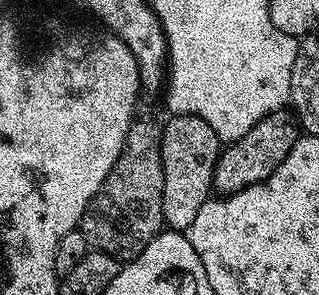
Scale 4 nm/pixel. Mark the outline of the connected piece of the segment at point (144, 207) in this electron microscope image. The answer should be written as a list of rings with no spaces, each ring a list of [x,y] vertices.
[[[137,120],[127,132],[123,152],[119,152],[111,172],[100,179],[93,198],[84,207],[79,228],[93,250],[101,250],[118,260],[128,260],[138,258],[150,240],[162,233],[164,226],[161,126]]]

